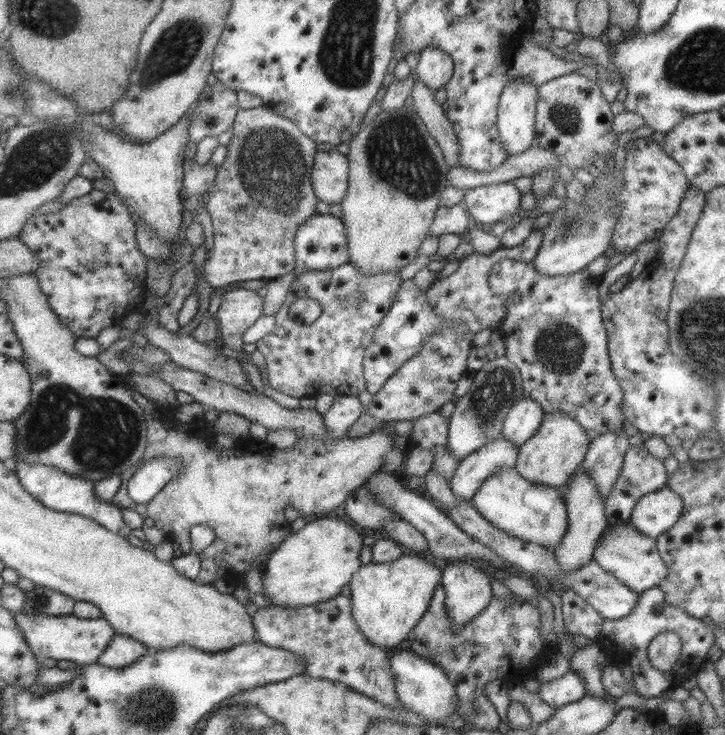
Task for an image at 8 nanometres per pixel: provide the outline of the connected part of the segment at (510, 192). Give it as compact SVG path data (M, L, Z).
M499 183L466 189L462 200L472 221L493 225L517 212L520 196L512 183Z

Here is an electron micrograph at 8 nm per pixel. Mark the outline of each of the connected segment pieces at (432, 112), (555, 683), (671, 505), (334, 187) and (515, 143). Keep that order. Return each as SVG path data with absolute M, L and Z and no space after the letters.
M412 73L413 84L410 92L411 108L421 119L428 133L435 139L439 145L444 161L449 167L458 166L458 144L452 133L451 123L445 119L441 105L433 98L431 89L428 89L416 76Z
M569 669L560 678L539 682L536 694L545 704L559 708L581 698L584 695L584 684L577 674Z
M665 486L643 494L633 505L627 522L641 534L654 539L673 526L681 511L679 495Z
M335 148L315 151L309 171L313 194L325 204L338 203L347 192L348 160Z
M517 77L505 83L496 106L496 127L507 156L533 144L537 85Z

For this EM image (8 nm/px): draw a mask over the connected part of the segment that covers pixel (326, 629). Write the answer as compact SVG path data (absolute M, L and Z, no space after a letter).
M333 596L330 600L301 608L278 608L267 606L254 609L250 615L256 640L267 646L293 651L304 660L304 673L313 678L343 683L351 690L380 702L387 708L400 708L394 691L394 680L389 666L390 651L369 644L356 629L350 615L349 599L345 596Z

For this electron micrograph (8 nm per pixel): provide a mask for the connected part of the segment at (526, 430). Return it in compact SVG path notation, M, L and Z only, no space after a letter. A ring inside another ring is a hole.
M522 397L513 404L502 424L502 437L515 446L531 438L543 420L544 412L539 404Z

